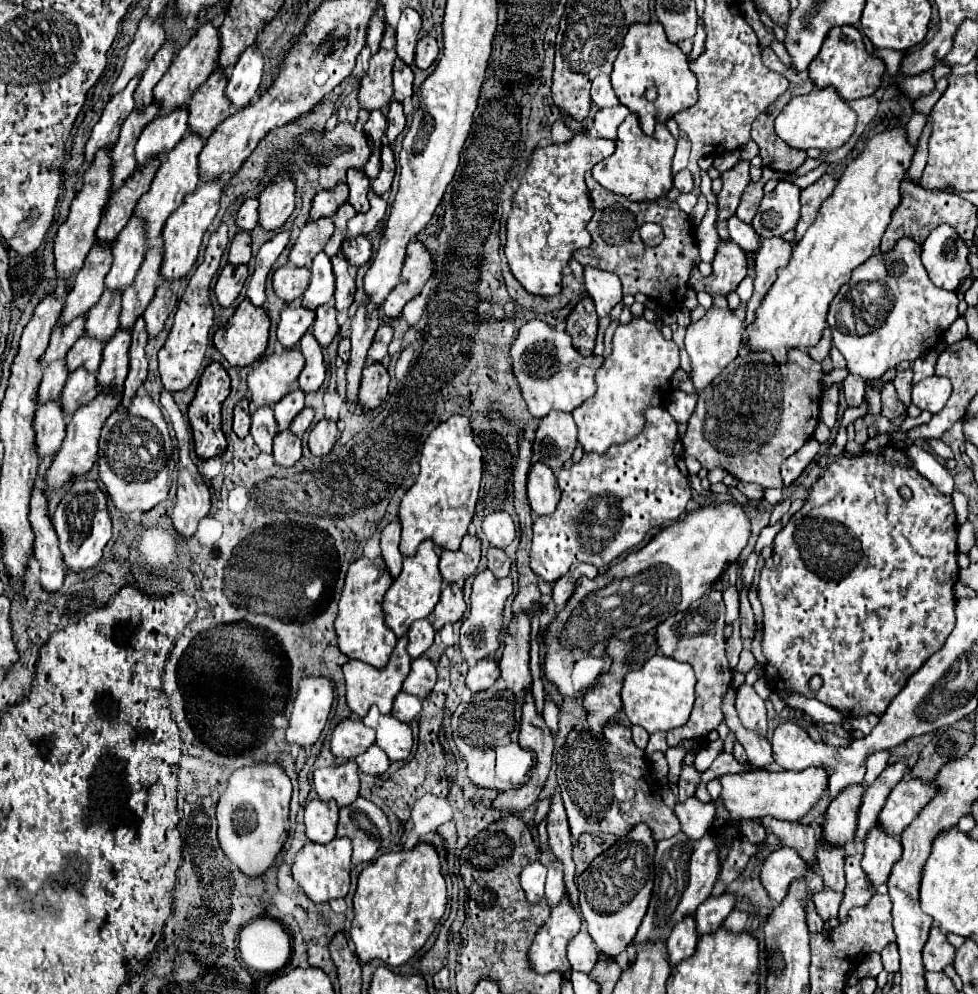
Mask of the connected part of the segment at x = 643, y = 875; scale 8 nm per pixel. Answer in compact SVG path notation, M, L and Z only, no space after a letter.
M646 823L636 825L626 837L618 839L604 855L584 871L578 879L578 905L586 931L590 933L600 955L606 959L616 959L632 943L642 917L646 915L650 893L652 893L652 875L654 875L654 845L652 831Z

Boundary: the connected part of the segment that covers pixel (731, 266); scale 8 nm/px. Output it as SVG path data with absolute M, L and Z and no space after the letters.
M722 241L716 247L716 255L712 261L712 275L703 277L695 269L695 275L691 275L688 286L696 292L704 291L714 295L728 295L730 291L736 291L738 283L748 275L748 257L746 251L736 245L734 241Z

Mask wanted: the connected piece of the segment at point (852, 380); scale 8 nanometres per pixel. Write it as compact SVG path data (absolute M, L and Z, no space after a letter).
M848 375L842 381L842 389L844 389L844 399L846 399L848 407L860 407L862 405L864 389L866 389L864 379L860 379L858 375Z

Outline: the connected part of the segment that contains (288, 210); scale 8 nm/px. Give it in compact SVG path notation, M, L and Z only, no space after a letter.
M282 171L258 197L258 223L264 231L278 231L294 211L294 183Z

